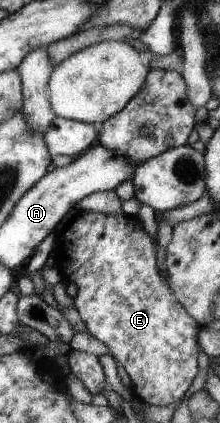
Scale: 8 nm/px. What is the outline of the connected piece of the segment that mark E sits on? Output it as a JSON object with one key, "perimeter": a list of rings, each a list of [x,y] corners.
{"perimeter":[[[78,210],[73,214],[70,221],[61,230],[55,233],[55,241],[53,242],[52,255],[54,261],[58,265],[59,274],[62,276],[63,282],[74,283],[76,292],[72,299],[73,308],[75,308],[86,327],[87,332],[105,344],[109,348],[109,354],[118,361],[118,364],[125,370],[125,374],[131,380],[130,389],[132,394],[140,401],[144,401],[150,406],[168,406],[172,402],[180,401],[183,396],[189,394],[196,385],[200,375],[198,373],[198,365],[196,364],[197,340],[196,330],[197,322],[182,308],[182,305],[176,300],[172,291],[165,287],[165,283],[161,280],[161,252],[156,245],[155,239],[144,231],[139,218],[136,216],[125,215],[122,211],[116,214],[104,214],[98,211]]]}

